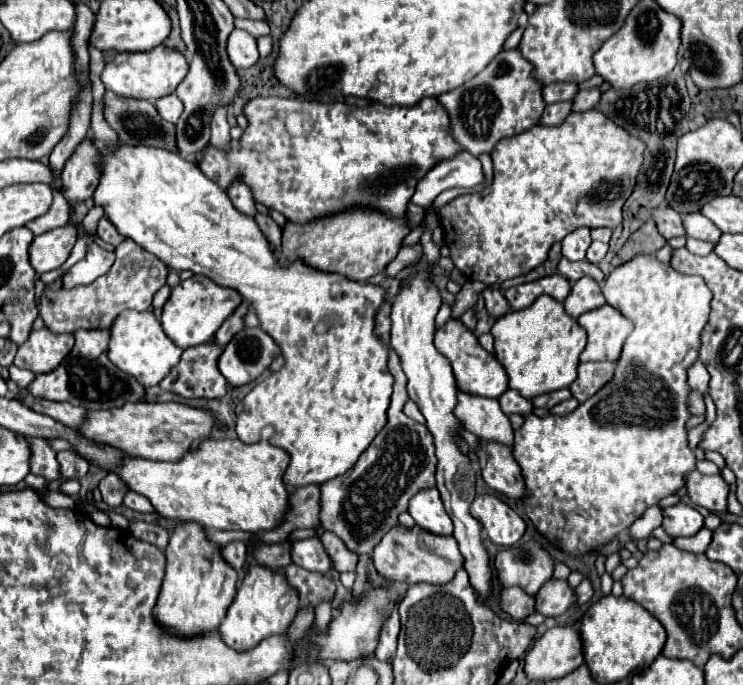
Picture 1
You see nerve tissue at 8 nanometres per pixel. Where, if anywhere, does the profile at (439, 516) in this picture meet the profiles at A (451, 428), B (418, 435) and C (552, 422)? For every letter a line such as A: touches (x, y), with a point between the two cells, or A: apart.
A: touches (445, 509)
B: touches (417, 493)
C: apart

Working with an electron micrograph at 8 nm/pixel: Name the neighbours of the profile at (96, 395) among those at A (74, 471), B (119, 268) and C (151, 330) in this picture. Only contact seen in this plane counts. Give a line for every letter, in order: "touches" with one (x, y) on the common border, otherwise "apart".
A: apart
B: touches (90, 328)
C: touches (118, 367)

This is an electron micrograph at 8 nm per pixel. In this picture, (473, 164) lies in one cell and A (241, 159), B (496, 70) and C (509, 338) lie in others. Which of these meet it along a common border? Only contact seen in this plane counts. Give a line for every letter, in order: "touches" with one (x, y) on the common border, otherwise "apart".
A: touches (430, 169)
B: touches (470, 153)
C: apart

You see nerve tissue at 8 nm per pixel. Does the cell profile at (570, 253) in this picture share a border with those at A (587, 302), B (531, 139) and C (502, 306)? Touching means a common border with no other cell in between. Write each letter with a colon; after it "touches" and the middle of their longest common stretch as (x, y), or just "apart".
A: apart
B: touches (574, 230)
C: apart

